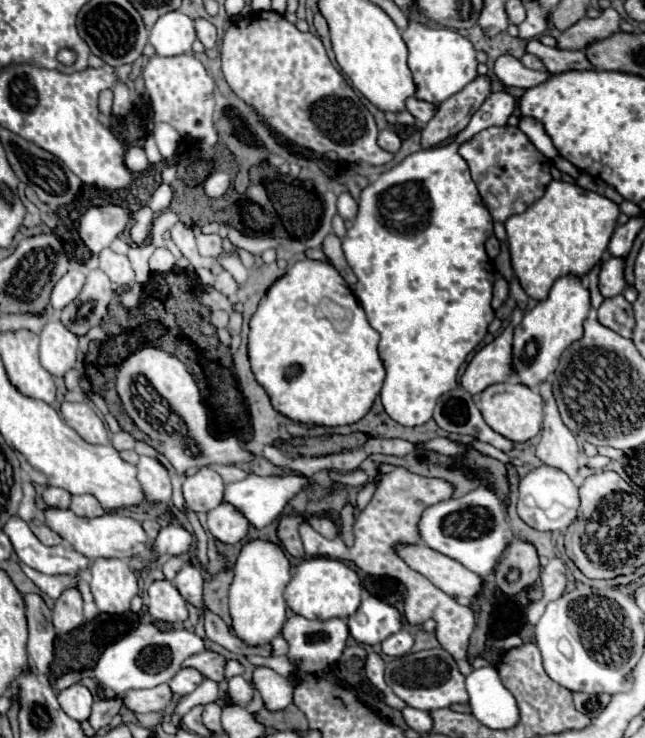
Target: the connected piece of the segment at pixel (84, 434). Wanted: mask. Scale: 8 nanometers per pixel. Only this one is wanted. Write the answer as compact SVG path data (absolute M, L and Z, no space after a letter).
M79 402L79 404L61 404L63 420L85 440L91 444L109 444L105 422L97 416L97 410L91 408L91 404Z

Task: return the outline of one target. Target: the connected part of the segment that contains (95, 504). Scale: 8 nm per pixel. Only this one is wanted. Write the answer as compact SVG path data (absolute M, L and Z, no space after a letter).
M81 494L81 496L73 496L71 498L71 506L69 506L77 516L103 516L105 510L99 504L99 500L91 494Z

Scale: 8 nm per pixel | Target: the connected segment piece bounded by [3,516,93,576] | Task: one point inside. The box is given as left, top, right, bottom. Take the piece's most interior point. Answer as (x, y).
(52, 560)

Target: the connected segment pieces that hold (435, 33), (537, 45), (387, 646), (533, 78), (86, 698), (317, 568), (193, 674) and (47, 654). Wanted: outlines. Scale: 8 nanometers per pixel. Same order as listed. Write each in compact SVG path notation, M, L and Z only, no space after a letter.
M409 22L409 28L403 32L403 40L409 48L409 68L413 74L413 80L417 84L417 98L419 100L427 100L427 102L443 102L449 96L461 92L475 76L477 76L477 60L475 60L475 48L471 46L471 42L467 38L463 38L461 34L453 32L453 30L431 30L425 28L423 24L417 22Z
M537 38L527 42L527 52L537 56L549 72L565 72L565 70L589 70L593 68L581 50L563 50L557 46L545 46Z
M401 630L381 642L381 650L387 656L403 656L411 650L411 646L413 646L413 636L407 630Z
M505 54L499 56L493 68L495 76L505 84L505 86L515 86L515 88L533 88L537 84L541 84L543 80L547 80L549 72L537 72L537 70L529 70L525 68L515 56Z
M75 684L65 688L59 696L57 696L63 712L79 722L87 720L91 714L91 706L93 706L93 696L91 692L83 686L83 684Z
M305 558L297 568L291 578L291 582L285 588L285 600L287 606L305 618L319 618L319 620L329 620L329 618L349 618L361 602L361 580L357 572L347 566L343 560L335 558Z
M183 668L183 670L169 682L169 688L171 688L173 694L183 696L183 694L193 692L201 682L203 682L203 674L201 674L199 670L195 670L195 668Z
M25 594L25 604L29 626L29 640L27 640L29 660L39 672L47 674L49 662L53 660L53 640L55 640L51 610L47 608L45 600L39 594Z

